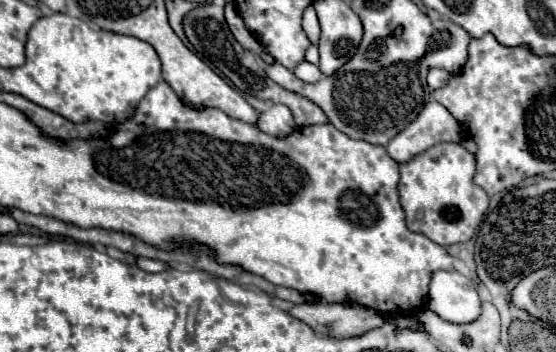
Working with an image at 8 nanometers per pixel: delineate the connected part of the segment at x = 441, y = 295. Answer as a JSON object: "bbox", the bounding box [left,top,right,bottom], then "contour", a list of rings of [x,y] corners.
{"bbox":[428,271,480,323],"contour":[[[434,271],[428,293],[428,309],[450,323],[470,323],[480,315],[480,299],[474,283],[458,271]]]}

